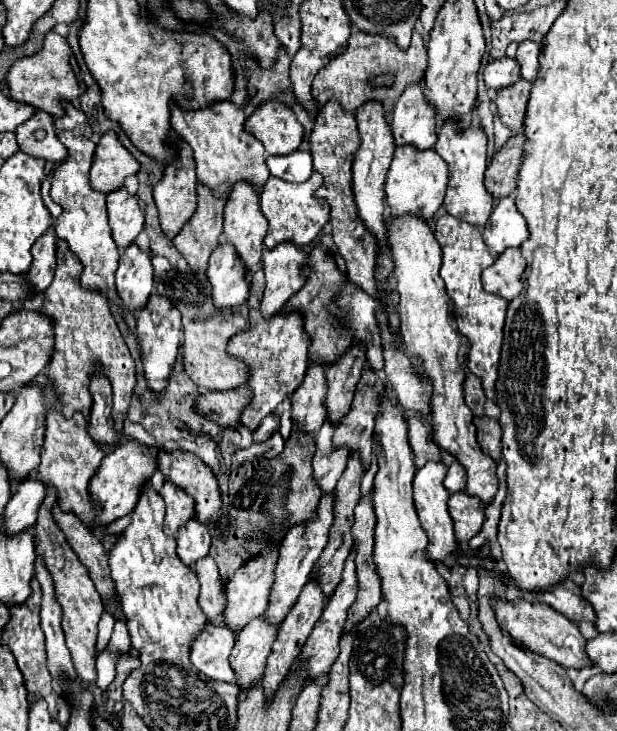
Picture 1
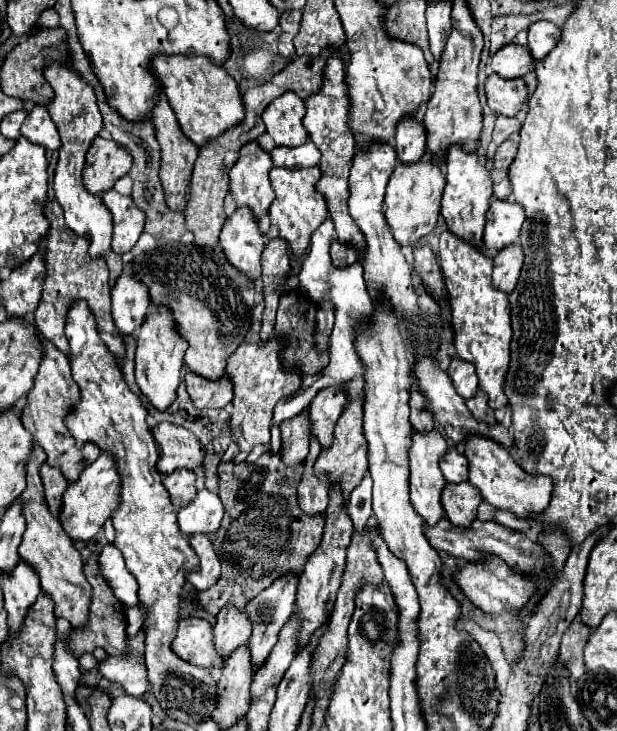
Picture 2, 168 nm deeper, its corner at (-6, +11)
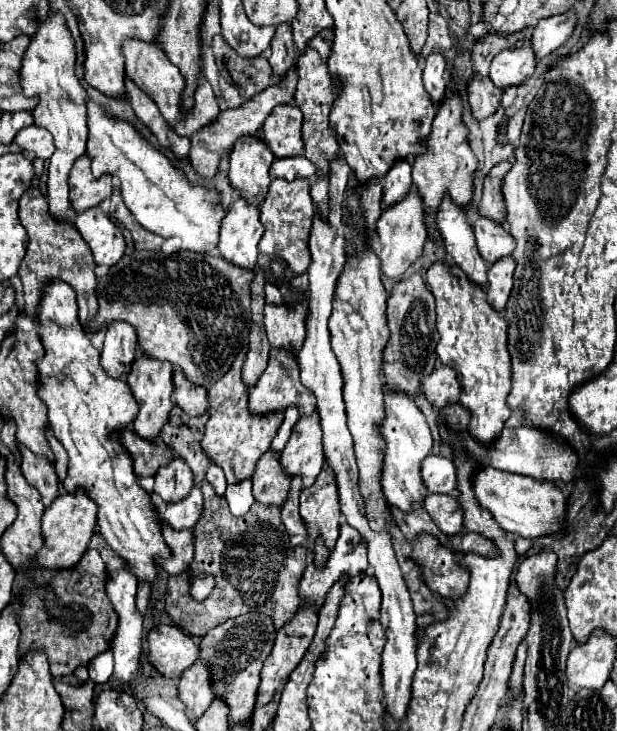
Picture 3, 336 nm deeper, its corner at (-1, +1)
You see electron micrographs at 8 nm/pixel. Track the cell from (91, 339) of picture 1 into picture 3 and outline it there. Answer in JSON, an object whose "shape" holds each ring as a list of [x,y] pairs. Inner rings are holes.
{"shape":[[[29,187],[21,199],[19,199],[19,219],[21,225],[27,229],[29,235],[29,245],[27,253],[23,257],[23,263],[19,267],[19,277],[23,283],[23,293],[25,293],[25,311],[27,315],[37,323],[37,305],[41,301],[43,287],[49,277],[67,281],[75,293],[77,293],[77,303],[79,303],[79,313],[81,313],[81,323],[87,323],[89,319],[95,317],[97,313],[97,297],[95,297],[95,261],[91,255],[89,245],[81,239],[79,231],[71,221],[61,221],[55,219],[49,213],[48,202],[43,193],[37,187]]]}

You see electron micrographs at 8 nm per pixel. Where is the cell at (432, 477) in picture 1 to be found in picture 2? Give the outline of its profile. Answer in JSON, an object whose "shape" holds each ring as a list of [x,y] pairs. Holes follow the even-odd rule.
{"shape":[[[432,429],[430,433],[416,433],[414,431],[412,447],[410,447],[410,499],[412,499],[416,513],[420,513],[428,525],[436,525],[436,521],[446,517],[444,507],[442,507],[442,499],[440,499],[442,489],[446,485],[444,475],[440,471],[440,461],[446,451],[448,451],[446,439],[436,429]]]}

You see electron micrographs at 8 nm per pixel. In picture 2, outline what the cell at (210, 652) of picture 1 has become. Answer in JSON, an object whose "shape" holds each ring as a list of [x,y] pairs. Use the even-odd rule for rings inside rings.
{"shape":[[[186,617],[180,621],[172,649],[178,657],[184,657],[192,665],[208,667],[214,677],[220,677],[224,657],[220,657],[220,651],[212,641],[212,625],[206,619]]]}

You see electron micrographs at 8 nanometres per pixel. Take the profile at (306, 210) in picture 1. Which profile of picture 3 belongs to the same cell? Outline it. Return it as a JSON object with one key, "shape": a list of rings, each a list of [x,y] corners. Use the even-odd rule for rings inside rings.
{"shape":[[[275,179],[269,185],[267,197],[259,205],[261,223],[265,225],[265,235],[259,243],[259,251],[283,259],[287,267],[297,275],[303,275],[311,263],[307,241],[315,209],[313,209],[313,199],[309,195],[309,187],[311,187],[309,179],[295,179],[295,181]]]}

